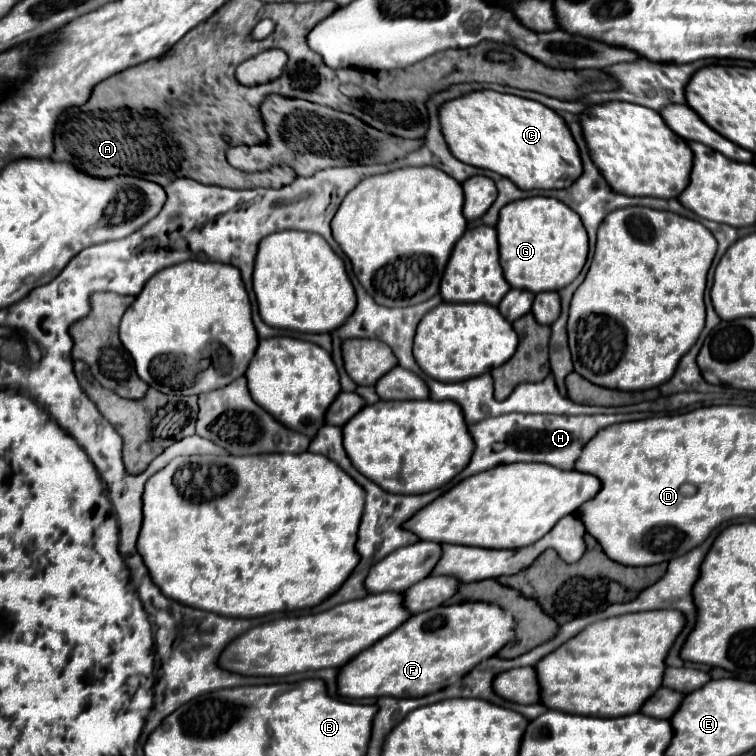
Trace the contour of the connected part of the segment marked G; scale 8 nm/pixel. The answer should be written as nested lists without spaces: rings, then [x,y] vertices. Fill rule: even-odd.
[[[536,196],[506,204],[496,232],[504,278],[512,288],[532,294],[562,290],[580,274],[588,258],[588,234],[580,216],[556,198]]]

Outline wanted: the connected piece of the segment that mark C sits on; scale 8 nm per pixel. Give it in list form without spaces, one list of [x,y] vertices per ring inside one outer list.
[[[494,90],[470,92],[444,102],[438,108],[438,120],[456,160],[506,176],[522,190],[566,188],[582,172],[578,146],[564,120],[540,102]]]

